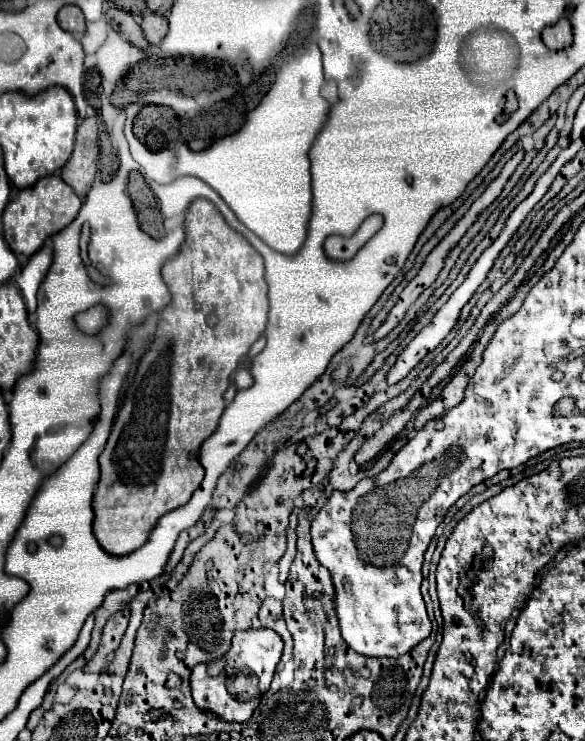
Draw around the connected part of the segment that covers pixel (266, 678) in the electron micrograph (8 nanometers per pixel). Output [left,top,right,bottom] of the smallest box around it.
[190,628,282,722]

